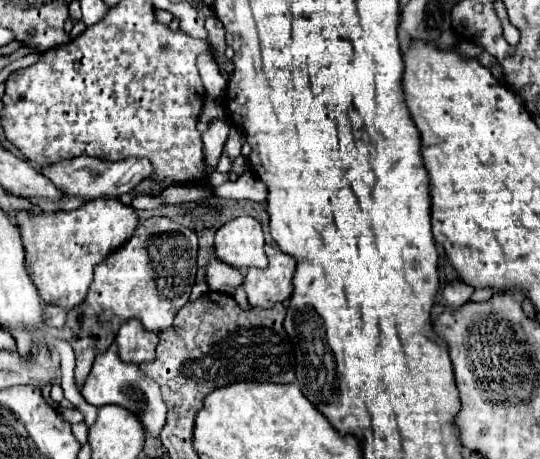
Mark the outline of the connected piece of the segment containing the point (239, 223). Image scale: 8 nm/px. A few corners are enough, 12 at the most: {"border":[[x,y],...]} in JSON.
{"border":[[224,224],[214,256],[234,268],[266,268],[262,226]]}

